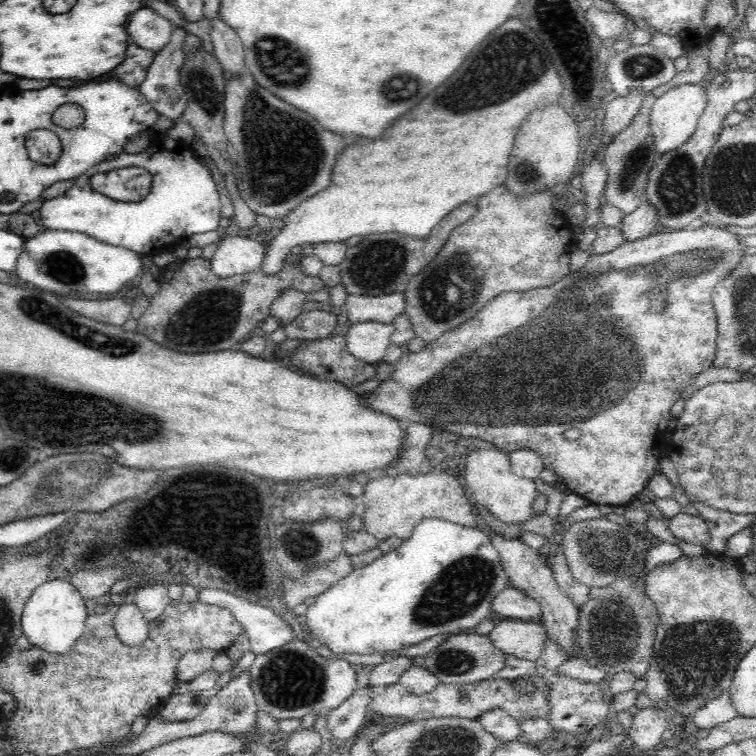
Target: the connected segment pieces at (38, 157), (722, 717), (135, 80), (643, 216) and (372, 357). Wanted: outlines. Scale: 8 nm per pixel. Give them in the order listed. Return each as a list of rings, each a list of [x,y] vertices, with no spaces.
[[[42,128],[26,134],[24,140],[29,157],[38,164],[52,166],[62,152],[62,141],[54,132]]]
[[[729,691],[724,692],[720,697],[707,702],[707,706],[698,710],[692,717],[692,726],[699,729],[712,729],[737,718],[734,706],[731,704]]]
[[[129,42],[125,53],[126,58],[112,70],[112,73],[120,81],[126,83],[126,85],[139,88],[146,78],[146,73],[148,67],[151,65],[152,59],[158,52],[144,50],[136,46],[133,42]]]
[[[646,200],[632,214],[624,215],[620,231],[626,242],[630,243],[654,235],[654,232],[660,232],[660,228],[656,226],[658,226],[658,215],[652,204]]]
[[[376,321],[353,324],[345,334],[350,354],[366,363],[378,363],[391,344],[394,325]]]

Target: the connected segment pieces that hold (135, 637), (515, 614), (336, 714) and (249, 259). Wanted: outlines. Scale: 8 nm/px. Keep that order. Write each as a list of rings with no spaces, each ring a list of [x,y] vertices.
[[[122,603],[113,620],[118,640],[126,646],[142,644],[149,634],[149,621],[135,603]]]
[[[506,587],[492,602],[493,614],[505,619],[538,621],[541,608],[536,600],[516,587]]]
[[[372,687],[355,689],[341,706],[329,711],[327,728],[335,744],[352,740],[360,734],[373,696]]]
[[[242,236],[225,237],[211,258],[210,265],[214,275],[229,278],[261,269],[266,252],[265,240],[251,240]]]

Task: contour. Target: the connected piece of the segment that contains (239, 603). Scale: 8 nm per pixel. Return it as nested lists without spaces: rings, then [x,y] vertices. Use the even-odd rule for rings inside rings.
[[[199,588],[197,592],[196,601],[203,602],[204,604],[211,604],[214,606],[221,606],[232,611],[234,618],[238,620],[242,627],[244,627],[245,633],[249,638],[250,650],[256,654],[266,654],[270,650],[277,649],[279,646],[286,644],[294,639],[294,634],[289,625],[286,625],[278,615],[268,608],[262,608],[260,604],[252,604],[249,600],[244,600],[236,596],[226,589],[220,588]]]

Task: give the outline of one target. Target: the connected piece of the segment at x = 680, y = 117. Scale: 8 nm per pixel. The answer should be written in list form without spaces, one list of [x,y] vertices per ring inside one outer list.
[[[698,83],[675,86],[655,100],[650,112],[650,138],[658,156],[682,146],[690,135],[694,134],[698,118],[704,112],[704,108],[706,108],[706,91],[705,87]]]

